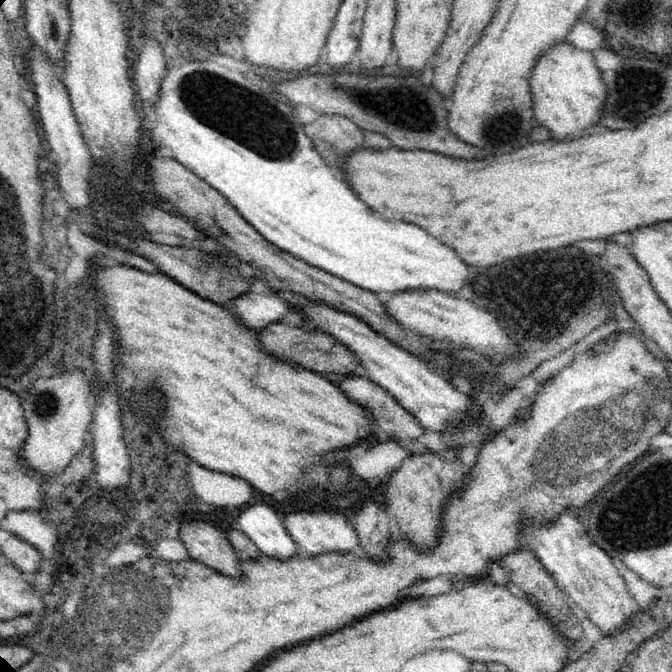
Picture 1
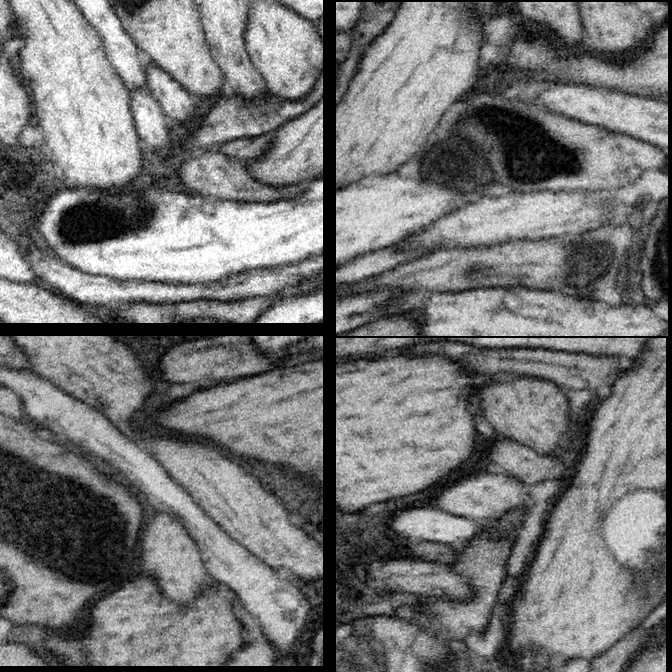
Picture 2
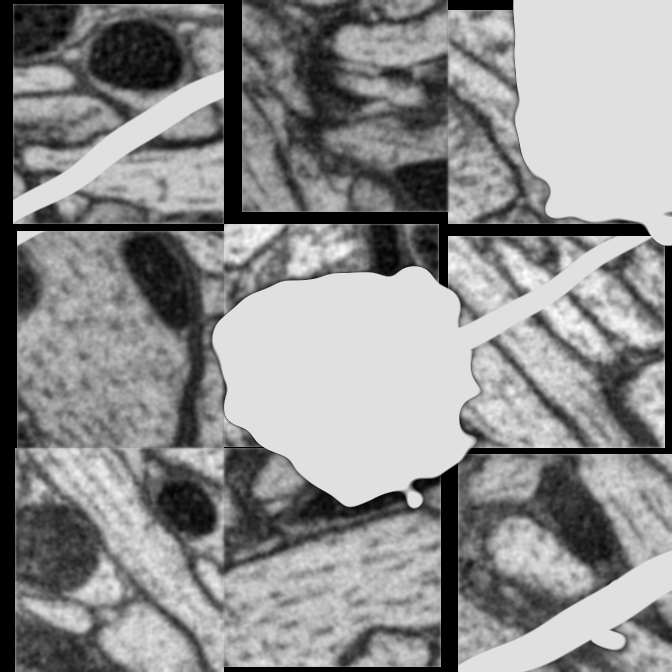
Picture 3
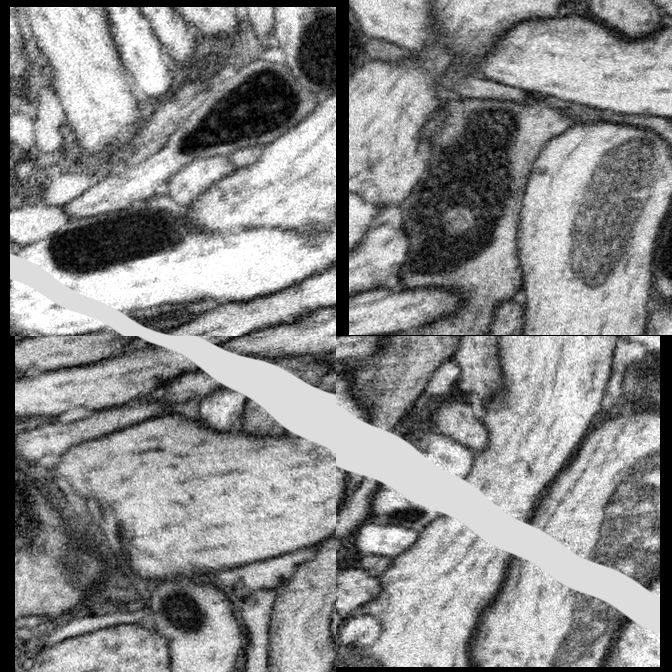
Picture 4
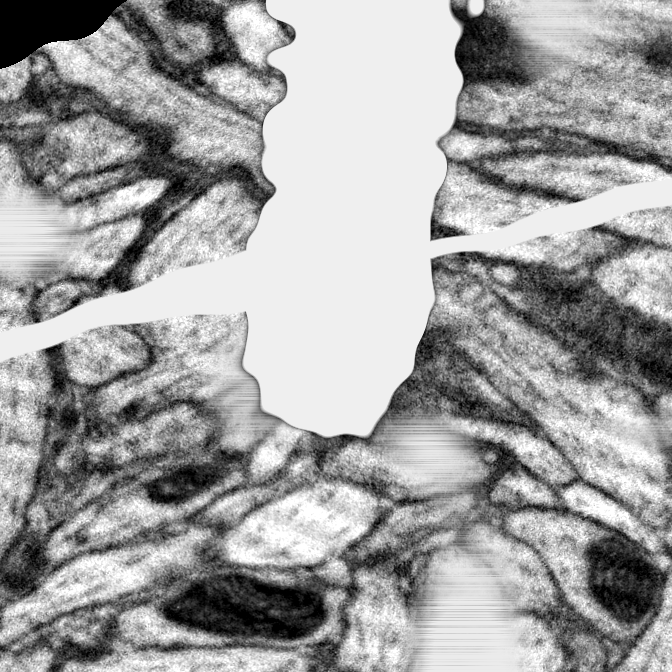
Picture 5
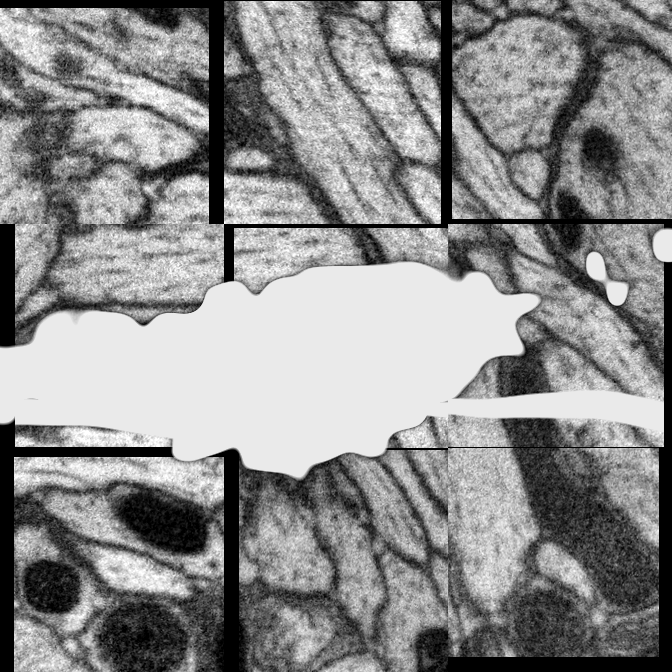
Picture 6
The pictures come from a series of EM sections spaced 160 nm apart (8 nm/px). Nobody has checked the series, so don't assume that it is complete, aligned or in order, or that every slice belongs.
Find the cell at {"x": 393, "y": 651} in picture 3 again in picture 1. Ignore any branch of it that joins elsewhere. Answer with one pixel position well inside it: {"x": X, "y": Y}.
{"x": 417, "y": 492}

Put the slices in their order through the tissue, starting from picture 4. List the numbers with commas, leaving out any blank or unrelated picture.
4, 1, 2, 5, 6, 3

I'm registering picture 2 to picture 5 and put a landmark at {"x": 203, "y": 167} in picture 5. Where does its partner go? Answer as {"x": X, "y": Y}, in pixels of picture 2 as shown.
{"x": 394, "y": 519}

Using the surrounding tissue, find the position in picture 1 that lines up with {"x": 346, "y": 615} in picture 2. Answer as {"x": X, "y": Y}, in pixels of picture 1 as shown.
{"x": 163, "y": 555}

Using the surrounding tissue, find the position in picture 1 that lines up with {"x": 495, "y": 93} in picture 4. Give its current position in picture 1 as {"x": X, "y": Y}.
{"x": 605, "y": 248}

